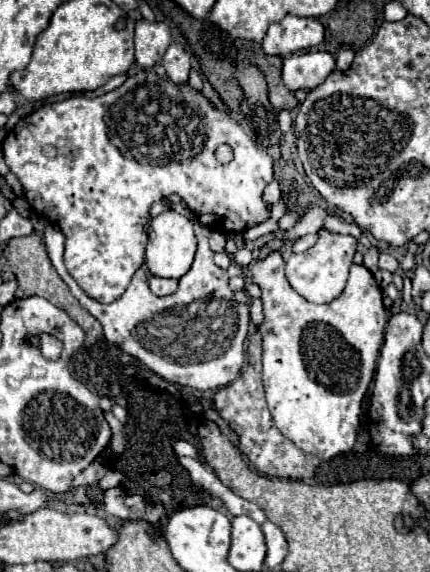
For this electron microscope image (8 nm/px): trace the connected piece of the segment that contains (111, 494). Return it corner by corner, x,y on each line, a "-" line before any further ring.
115,487
115,489
107,489
105,491
105,497
103,497
103,507
109,515
115,515
119,519
131,519
131,509
121,505
121,491

